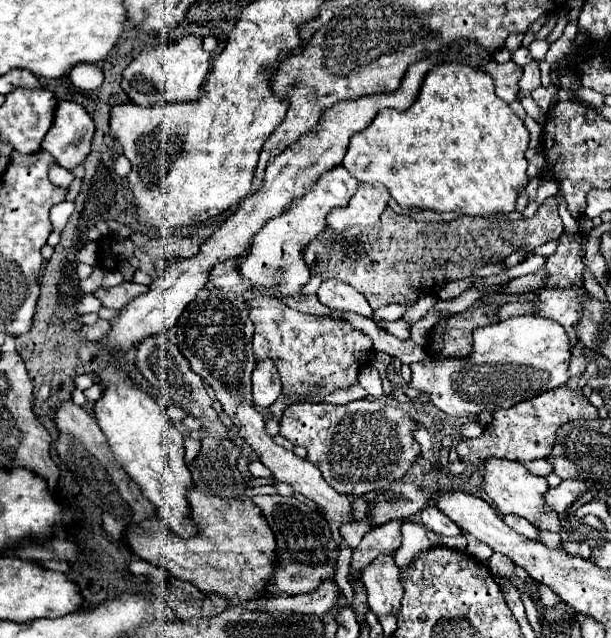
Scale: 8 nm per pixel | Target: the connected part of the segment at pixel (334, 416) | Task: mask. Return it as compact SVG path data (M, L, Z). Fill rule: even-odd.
M361 399L347 405L293 403L283 411L279 433L293 445L307 449L307 459L323 473L323 479L349 497L377 491L381 477L401 479L417 455L419 443L413 439L417 423L395 399Z

